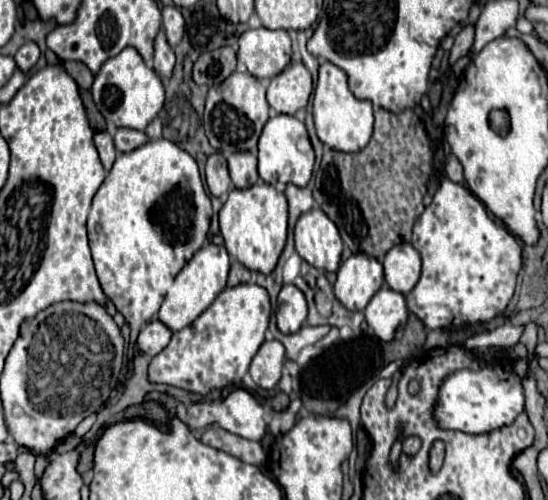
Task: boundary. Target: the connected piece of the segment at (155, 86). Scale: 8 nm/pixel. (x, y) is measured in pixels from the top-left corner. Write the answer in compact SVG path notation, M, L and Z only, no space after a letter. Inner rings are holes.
M125 47L119 55L107 59L93 75L91 95L101 115L115 127L131 127L143 131L161 111L165 101L165 87L155 69L147 67L143 57L133 47Z

